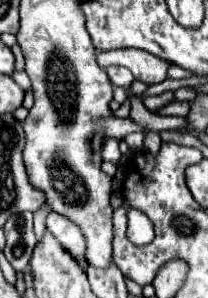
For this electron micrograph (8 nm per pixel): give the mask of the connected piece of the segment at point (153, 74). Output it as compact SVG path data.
M121 48L113 52L99 52L97 62L113 62L117 66L125 66L133 72L133 76L145 84L157 84L157 80L165 80L169 64L149 52Z

